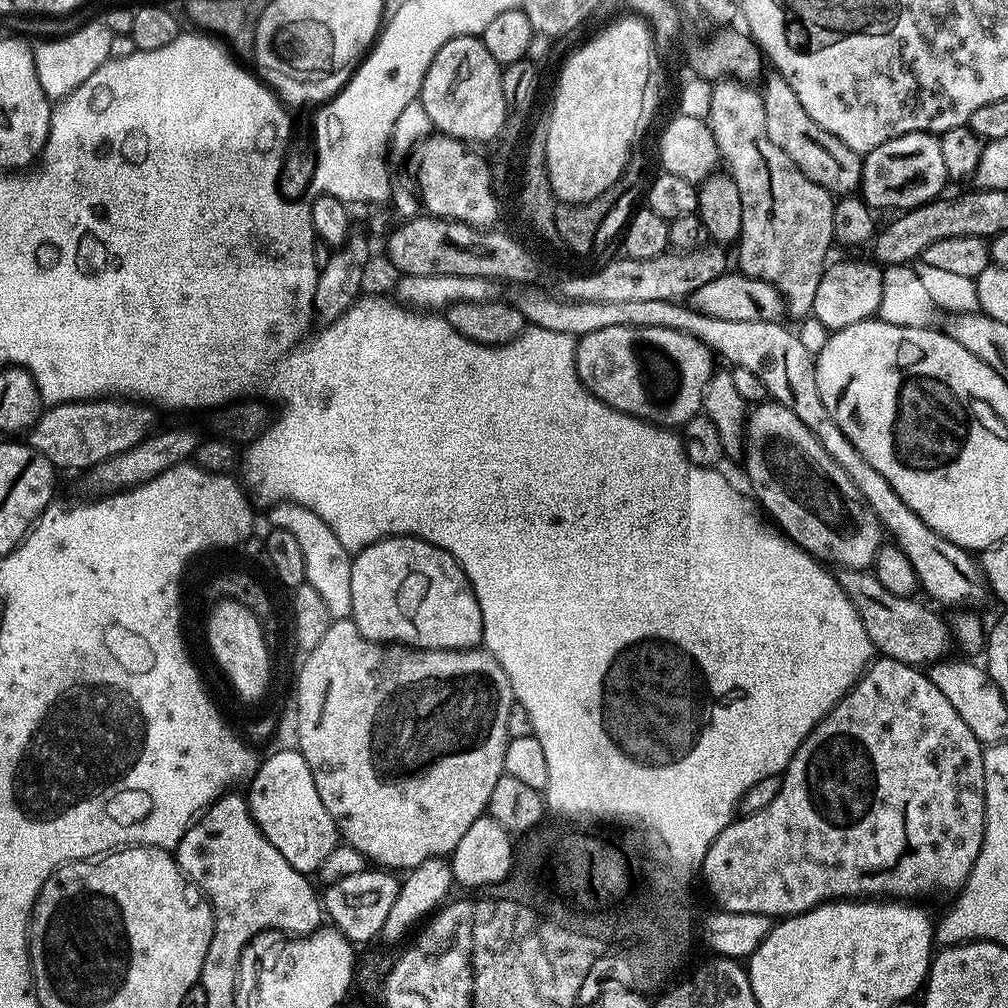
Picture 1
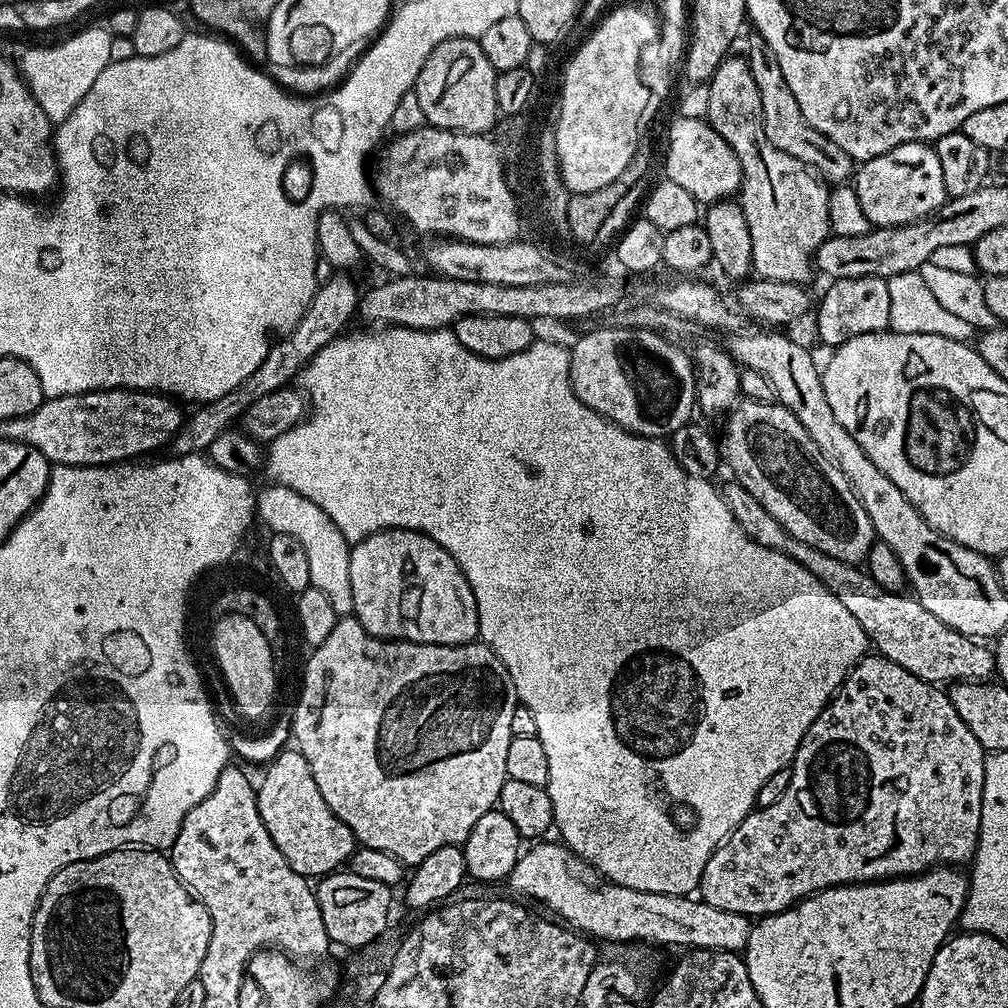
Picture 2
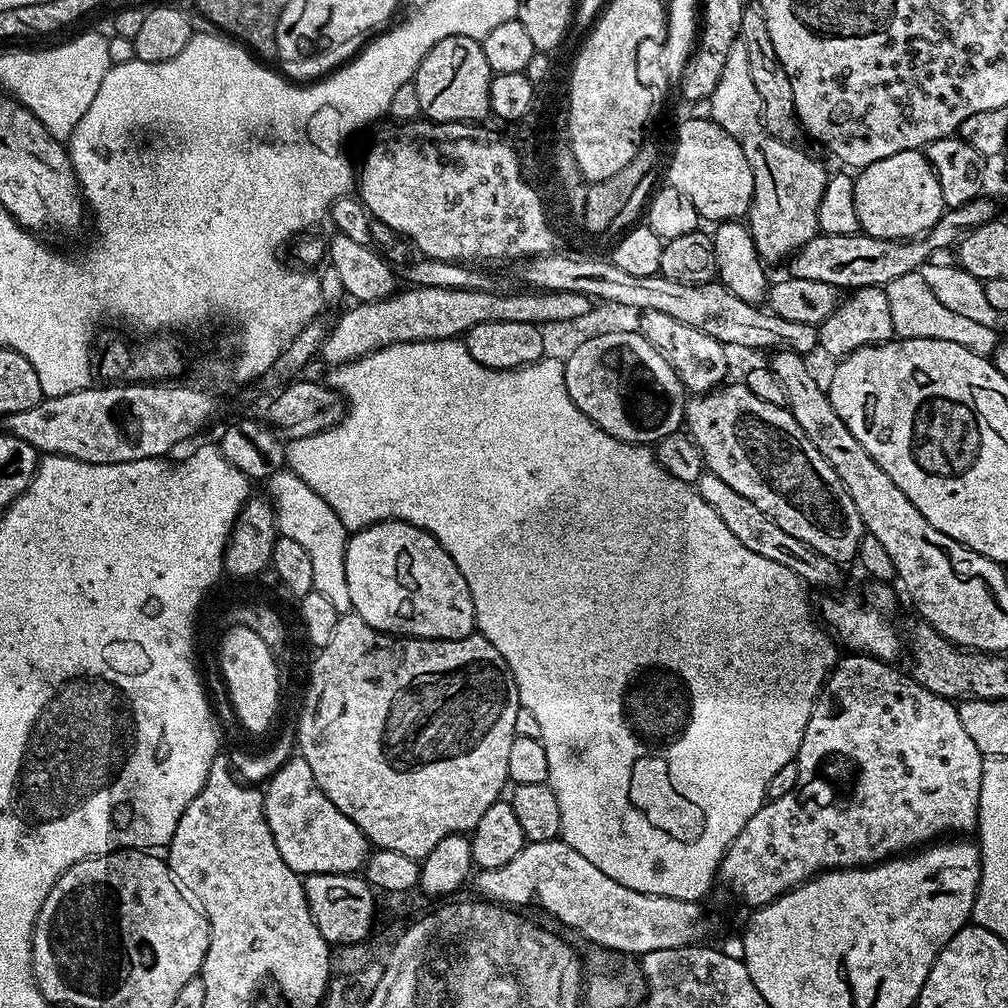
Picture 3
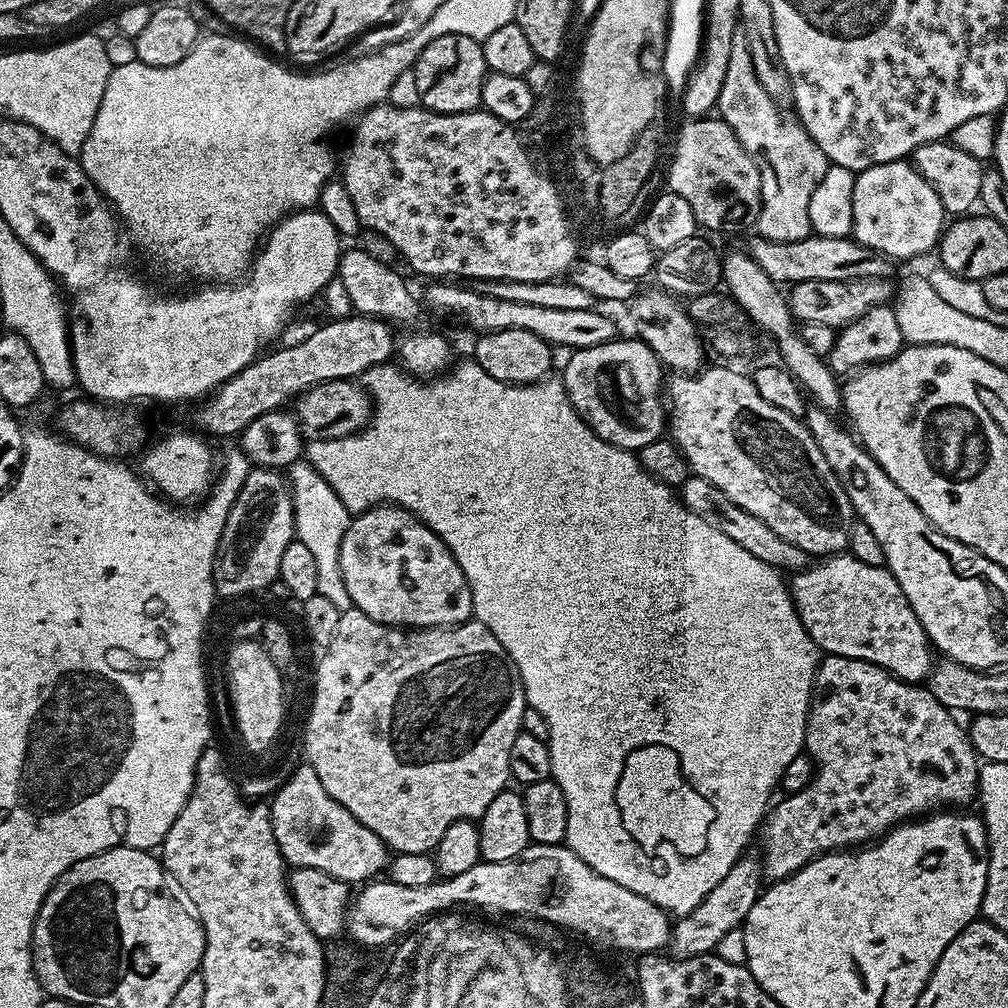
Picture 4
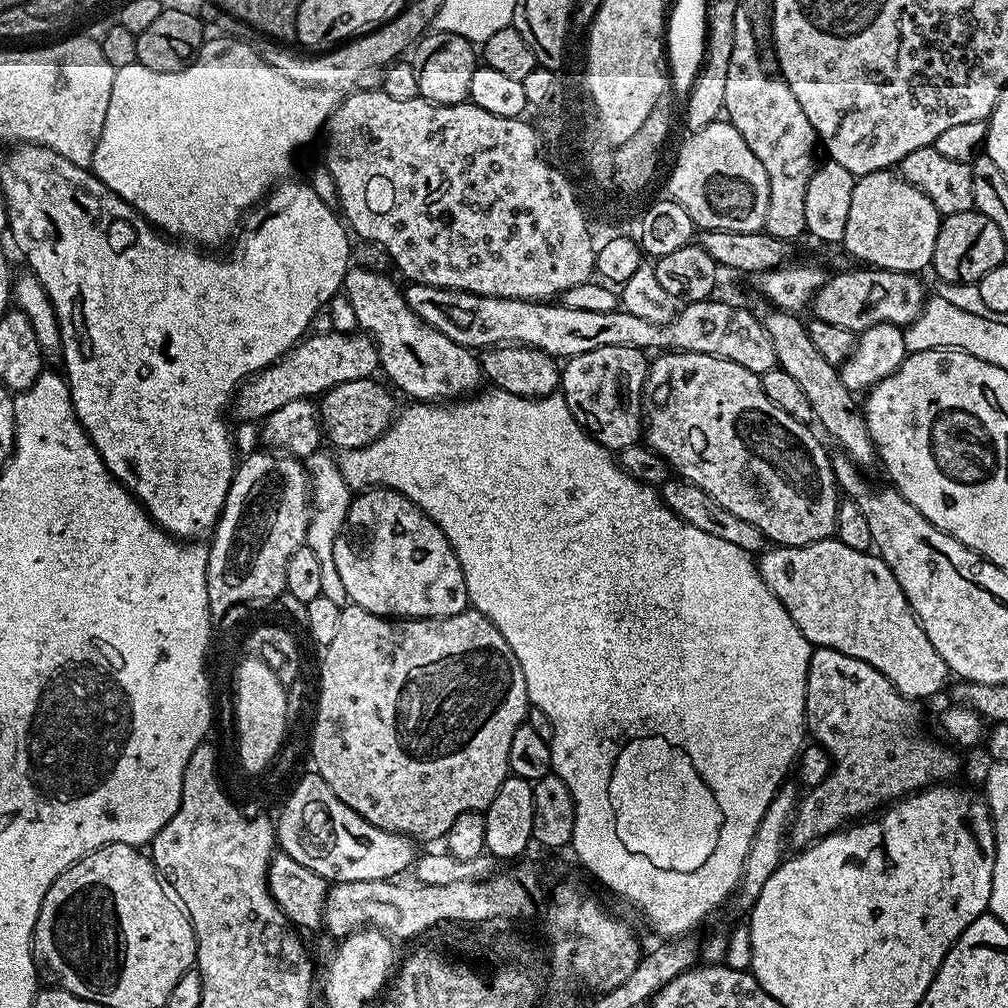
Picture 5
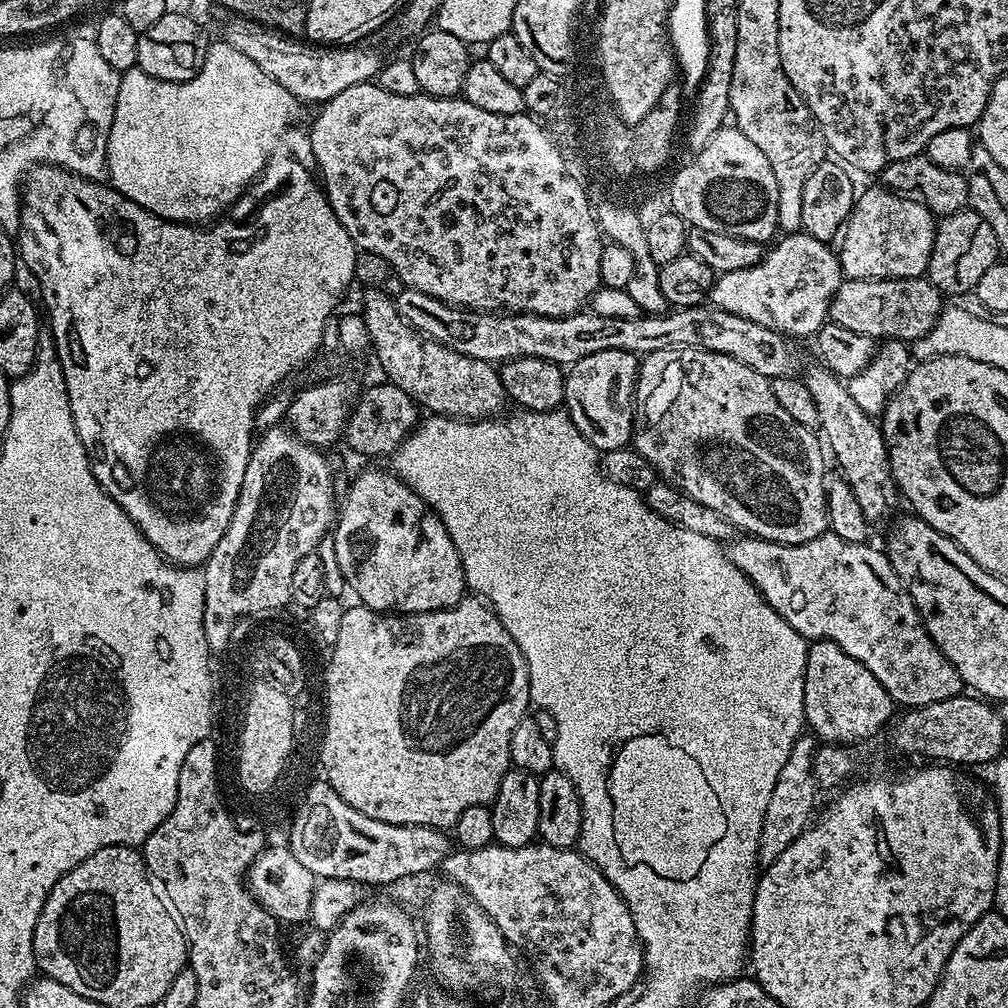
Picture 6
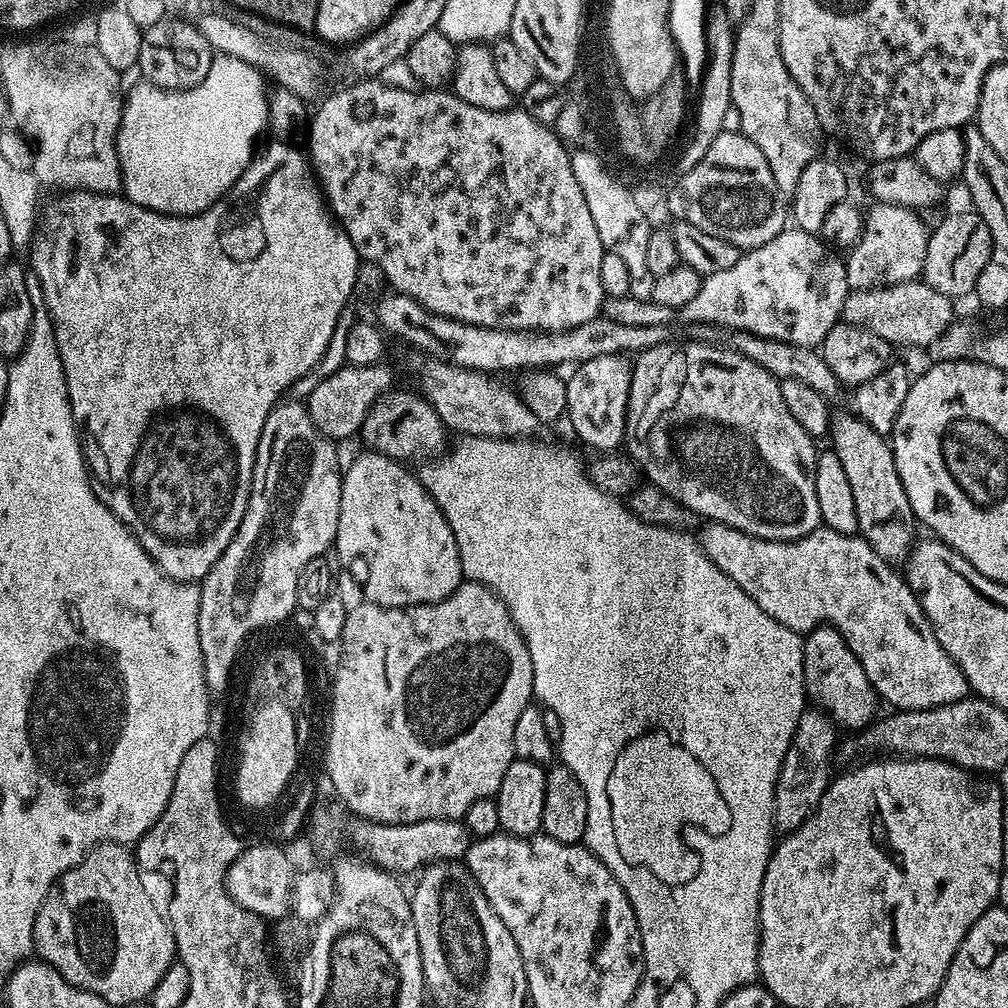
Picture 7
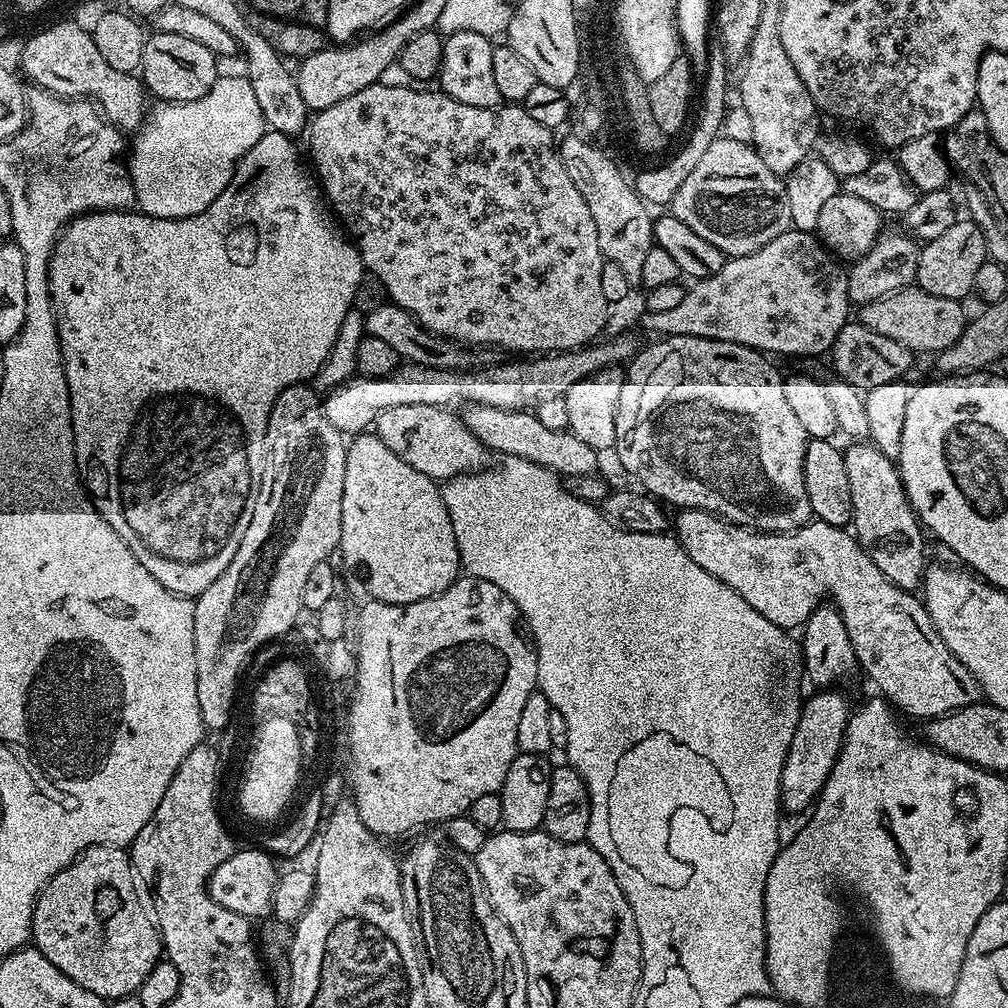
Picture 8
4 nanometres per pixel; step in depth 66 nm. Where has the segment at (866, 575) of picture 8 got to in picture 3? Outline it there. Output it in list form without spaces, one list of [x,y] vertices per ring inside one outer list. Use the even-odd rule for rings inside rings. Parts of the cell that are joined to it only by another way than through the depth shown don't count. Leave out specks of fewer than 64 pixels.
[[[884,582],[869,583],[869,588],[864,592],[864,604],[856,596],[836,596],[840,594],[828,594],[824,601],[820,604],[819,615],[824,615],[823,623],[826,625],[827,631],[841,645],[845,644],[845,649],[851,650],[856,654],[865,656],[875,656],[878,660],[887,660],[896,662],[900,656],[900,632],[896,629],[896,596],[891,592],[889,585]]]

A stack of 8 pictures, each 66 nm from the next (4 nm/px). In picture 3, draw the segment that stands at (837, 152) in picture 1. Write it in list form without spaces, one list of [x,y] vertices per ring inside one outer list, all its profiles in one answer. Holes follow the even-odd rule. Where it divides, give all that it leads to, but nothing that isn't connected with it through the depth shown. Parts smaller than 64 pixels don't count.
[[[748,6],[745,9],[742,14],[739,39],[746,46],[746,55],[750,62],[750,78],[754,82],[754,90],[758,90],[758,98],[762,98],[762,118],[764,119],[766,130],[779,140],[795,141],[797,139],[795,136],[801,135],[802,129],[800,121],[796,119],[794,90],[790,86],[790,78],[786,74],[786,66],[782,66],[778,54],[774,54],[774,41],[770,39],[770,30],[766,30],[766,18],[760,8]]]

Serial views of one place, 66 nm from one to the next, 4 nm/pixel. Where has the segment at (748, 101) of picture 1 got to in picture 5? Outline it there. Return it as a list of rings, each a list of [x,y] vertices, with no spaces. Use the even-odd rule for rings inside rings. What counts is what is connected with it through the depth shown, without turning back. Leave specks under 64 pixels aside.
[[[740,6],[734,14],[734,47],[731,49],[730,70],[727,71],[726,96],[723,111],[729,124],[735,126],[738,134],[746,138],[746,146],[754,150],[758,162],[766,166],[766,178],[770,178],[770,210],[766,210],[764,231],[774,238],[796,242],[806,232],[806,186],[810,186],[810,178],[814,174],[818,160],[818,141],[814,126],[810,126],[810,118],[798,106],[798,98],[790,90],[790,86],[779,75],[767,72],[760,61],[760,43],[756,41],[755,23],[747,8]]]

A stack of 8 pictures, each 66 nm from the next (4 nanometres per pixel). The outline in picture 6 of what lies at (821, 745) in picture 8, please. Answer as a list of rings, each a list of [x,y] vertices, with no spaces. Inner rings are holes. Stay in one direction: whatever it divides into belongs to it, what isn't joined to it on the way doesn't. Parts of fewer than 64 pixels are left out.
[[[801,734],[794,742],[794,750],[790,750],[786,757],[786,762],[778,774],[778,782],[774,782],[770,803],[766,806],[766,818],[762,818],[762,834],[756,851],[757,861],[761,865],[773,864],[778,854],[782,854],[782,850],[786,850],[786,846],[790,846],[790,842],[794,842],[794,838],[801,836],[805,828],[813,823],[818,795],[814,778],[814,750],[817,743],[815,735]]]

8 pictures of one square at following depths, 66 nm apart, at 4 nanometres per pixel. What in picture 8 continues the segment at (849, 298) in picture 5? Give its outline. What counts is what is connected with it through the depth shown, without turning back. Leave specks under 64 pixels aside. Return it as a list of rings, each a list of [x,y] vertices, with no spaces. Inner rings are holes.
[[[909,286],[886,294],[882,298],[874,298],[869,304],[859,305],[858,320],[870,330],[874,330],[874,334],[894,338],[894,342],[909,348],[914,354],[920,352],[937,354],[954,346],[964,333],[966,323],[964,306],[961,301],[938,298],[938,294],[930,294],[918,286]]]

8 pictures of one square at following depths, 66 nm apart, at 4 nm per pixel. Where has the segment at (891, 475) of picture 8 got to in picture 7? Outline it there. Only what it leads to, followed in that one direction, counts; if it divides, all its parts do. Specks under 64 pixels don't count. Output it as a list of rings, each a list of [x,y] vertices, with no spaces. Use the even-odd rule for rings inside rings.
[[[851,411],[840,412],[830,420],[831,451],[838,454],[838,462],[846,469],[846,478],[854,494],[854,507],[858,509],[859,535],[872,547],[874,554],[887,564],[900,566],[907,561],[912,545],[918,539],[918,521],[912,513],[910,498],[898,478],[891,443]]]

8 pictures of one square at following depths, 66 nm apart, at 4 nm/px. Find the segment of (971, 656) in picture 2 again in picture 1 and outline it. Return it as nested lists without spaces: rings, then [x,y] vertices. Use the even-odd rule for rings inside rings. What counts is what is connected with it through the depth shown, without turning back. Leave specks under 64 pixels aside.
[[[842,568],[839,569],[838,579],[854,610],[858,610],[873,649],[880,656],[888,656],[891,660],[913,666],[931,666],[949,655],[950,628],[938,613],[931,612],[912,596],[890,594],[890,590],[878,582],[875,571]]]

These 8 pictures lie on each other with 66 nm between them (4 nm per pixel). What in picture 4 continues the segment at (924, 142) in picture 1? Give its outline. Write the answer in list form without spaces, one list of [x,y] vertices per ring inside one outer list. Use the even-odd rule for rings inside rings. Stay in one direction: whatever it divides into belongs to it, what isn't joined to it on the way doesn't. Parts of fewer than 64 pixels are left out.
[[[907,159],[870,166],[856,173],[854,226],[851,239],[881,252],[893,262],[912,260],[937,247],[946,227],[946,213],[938,194]]]

